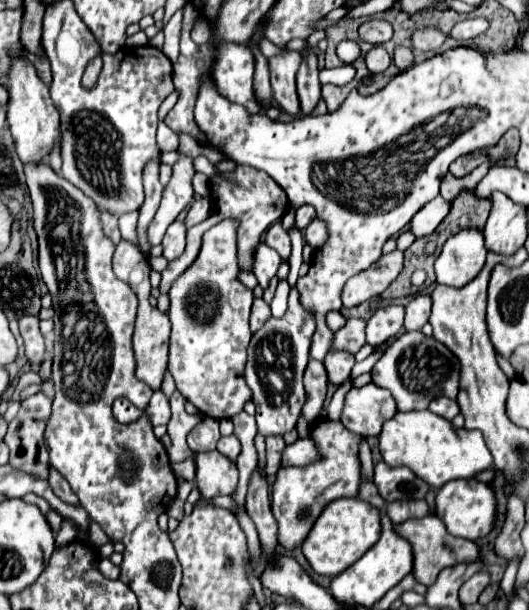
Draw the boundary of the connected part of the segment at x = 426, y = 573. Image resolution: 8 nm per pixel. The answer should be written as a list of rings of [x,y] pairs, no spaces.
[[[427,515],[423,519],[415,519],[415,521],[405,521],[403,525],[399,525],[399,529],[395,527],[395,531],[413,545],[413,557],[415,557],[413,575],[415,575],[415,579],[419,579],[419,583],[423,583],[427,587],[435,583],[441,569],[459,565],[463,561],[479,561],[479,557],[481,557],[481,549],[477,543],[447,533],[443,521],[435,515]]]

